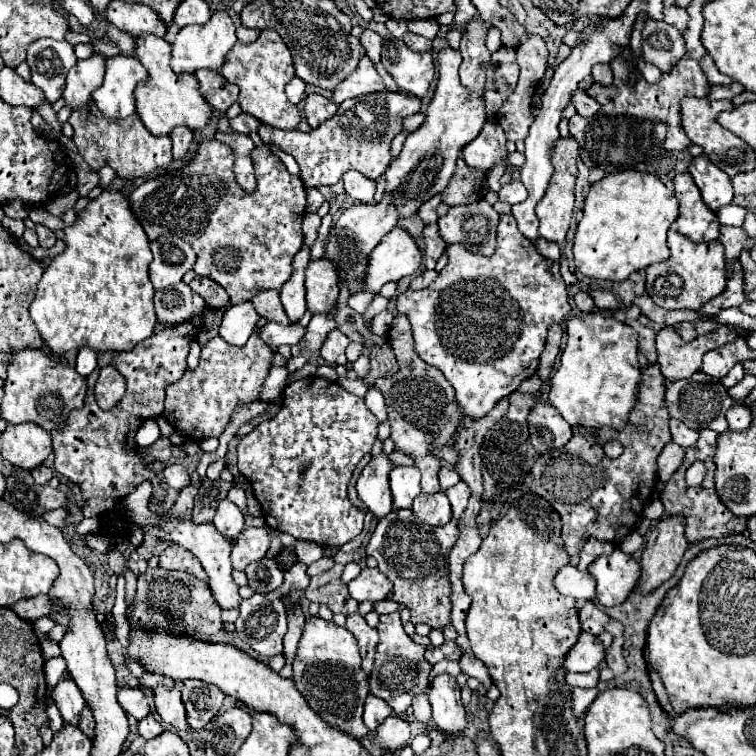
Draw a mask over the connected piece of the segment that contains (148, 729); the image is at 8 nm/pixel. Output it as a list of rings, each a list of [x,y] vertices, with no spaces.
[[[147,715],[137,723],[137,731],[143,739],[153,739],[153,737],[163,733],[163,727],[153,719],[153,715]]]

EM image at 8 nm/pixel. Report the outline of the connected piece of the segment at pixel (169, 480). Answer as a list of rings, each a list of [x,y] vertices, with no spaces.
[[[171,463],[167,465],[167,469],[163,471],[163,477],[165,477],[165,483],[171,487],[171,489],[183,489],[191,483],[189,479],[189,471],[181,465],[181,463]]]

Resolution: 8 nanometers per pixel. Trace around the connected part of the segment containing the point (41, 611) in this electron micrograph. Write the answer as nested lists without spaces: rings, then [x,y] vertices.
[[[37,595],[37,597],[31,597],[31,599],[21,599],[17,601],[13,609],[15,615],[19,615],[21,619],[25,621],[35,621],[39,617],[45,617],[49,615],[49,609],[51,609],[51,601],[47,599],[47,595]]]

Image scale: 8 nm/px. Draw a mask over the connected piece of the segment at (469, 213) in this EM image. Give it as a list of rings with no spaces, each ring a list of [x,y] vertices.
[[[485,199],[451,207],[449,213],[437,221],[439,235],[445,243],[459,243],[467,251],[483,257],[491,257],[495,251],[497,223],[499,213]]]

